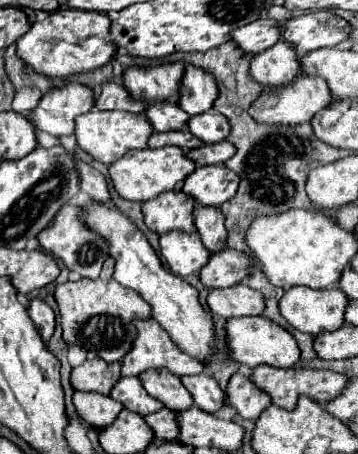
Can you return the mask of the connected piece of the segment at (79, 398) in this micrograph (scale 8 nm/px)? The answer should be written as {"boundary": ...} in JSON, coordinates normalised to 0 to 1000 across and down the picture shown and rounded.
{"boundary":[[[207,861],[201,883],[223,923],[263,945],[302,941],[302,932],[313,932],[330,919],[330,905],[341,905],[335,888],[324,888],[318,879],[285,866]]]}

